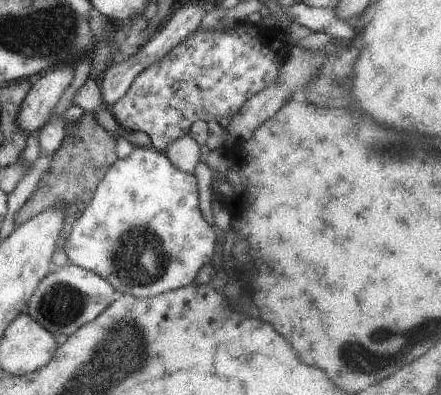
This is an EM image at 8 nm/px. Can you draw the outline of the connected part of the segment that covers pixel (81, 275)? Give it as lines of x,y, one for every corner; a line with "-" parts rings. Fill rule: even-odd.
67,263
55,272
46,274
39,281
23,311
51,334
63,334
68,337
83,324
99,316
110,302
120,296
109,282
105,282
97,274

